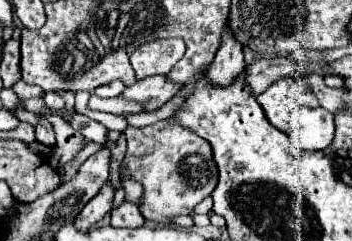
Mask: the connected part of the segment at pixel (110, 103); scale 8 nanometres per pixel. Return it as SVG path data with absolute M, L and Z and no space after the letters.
M91 94L87 108L99 110L99 112L109 112L109 114L119 114L119 116L129 116L129 114L141 112L141 106L137 106L137 102L129 102L125 96L99 98L99 96Z

